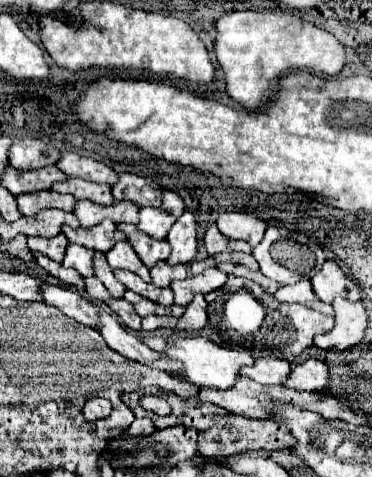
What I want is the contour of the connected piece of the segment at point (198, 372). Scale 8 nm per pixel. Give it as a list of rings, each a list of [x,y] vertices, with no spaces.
[[[172,335],[166,339],[166,343],[168,343],[166,355],[184,365],[184,379],[190,383],[196,383],[200,387],[230,389],[230,387],[234,387],[236,379],[240,377],[240,367],[254,365],[254,361],[256,361],[248,351],[224,349],[206,337],[176,337],[176,335]]]

